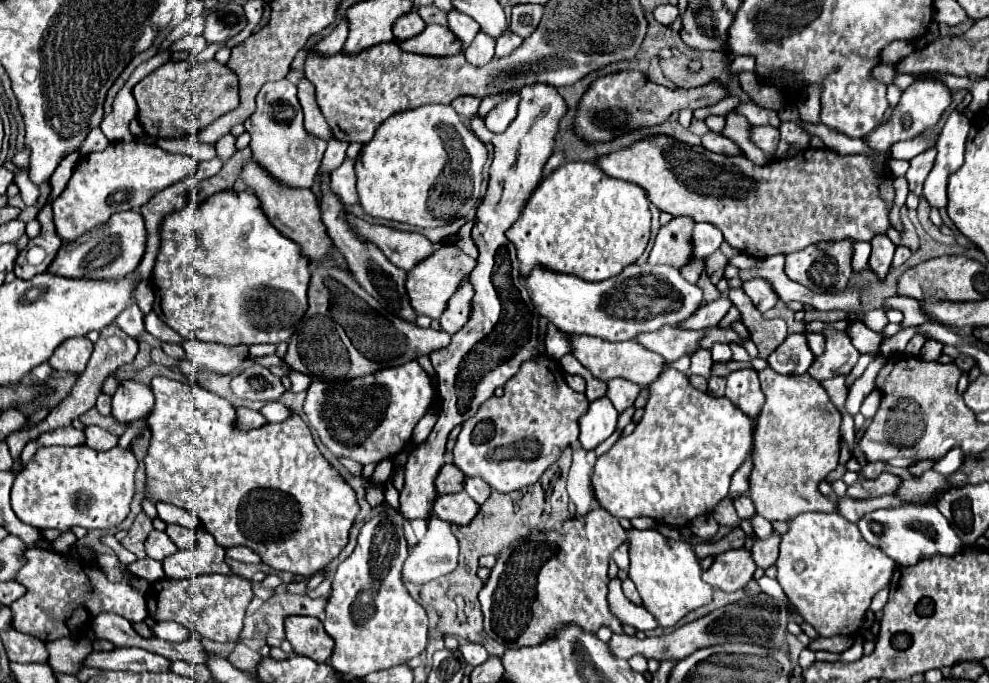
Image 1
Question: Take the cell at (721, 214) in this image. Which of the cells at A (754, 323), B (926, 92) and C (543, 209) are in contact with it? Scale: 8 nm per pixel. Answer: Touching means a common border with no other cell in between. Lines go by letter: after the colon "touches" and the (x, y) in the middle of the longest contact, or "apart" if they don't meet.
A: apart
B: touches (881, 151)
C: touches (624, 180)

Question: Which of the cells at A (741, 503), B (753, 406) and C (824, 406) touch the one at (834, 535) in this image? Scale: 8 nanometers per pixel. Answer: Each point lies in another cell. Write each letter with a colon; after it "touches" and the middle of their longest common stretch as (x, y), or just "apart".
A: apart
B: apart
C: touches (813, 511)

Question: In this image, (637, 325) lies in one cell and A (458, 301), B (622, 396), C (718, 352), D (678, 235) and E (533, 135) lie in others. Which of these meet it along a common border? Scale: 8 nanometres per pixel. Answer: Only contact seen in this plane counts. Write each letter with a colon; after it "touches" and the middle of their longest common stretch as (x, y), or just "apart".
A: apart
B: apart
C: apart
D: touches (664, 265)
E: touches (531, 297)

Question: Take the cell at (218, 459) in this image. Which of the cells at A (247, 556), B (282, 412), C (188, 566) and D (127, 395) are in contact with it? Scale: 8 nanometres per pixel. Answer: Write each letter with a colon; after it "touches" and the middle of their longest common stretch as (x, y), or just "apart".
A: touches (247, 548)
B: touches (282, 420)
C: touches (213, 537)
D: touches (153, 399)

